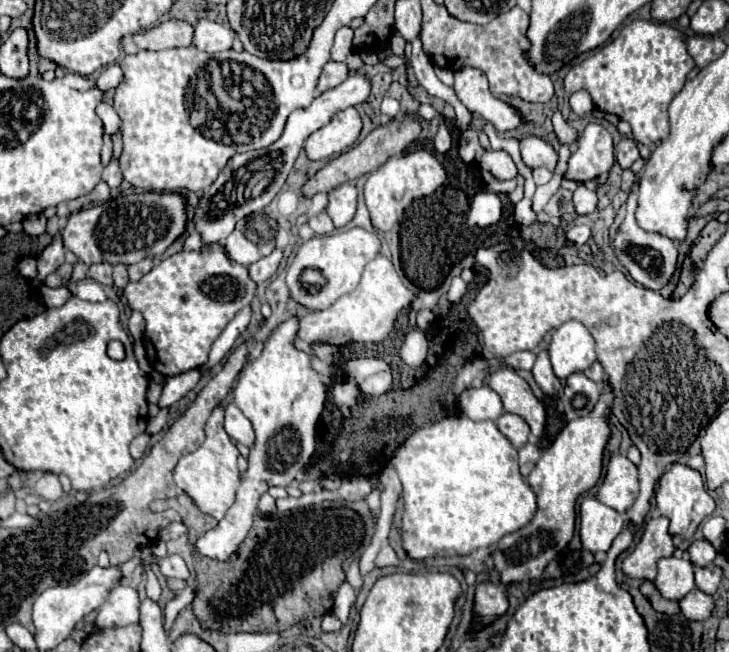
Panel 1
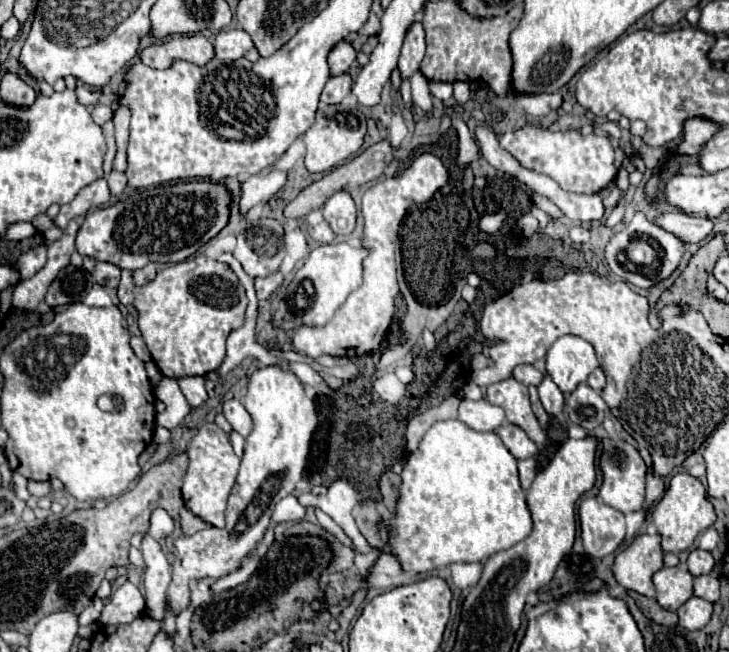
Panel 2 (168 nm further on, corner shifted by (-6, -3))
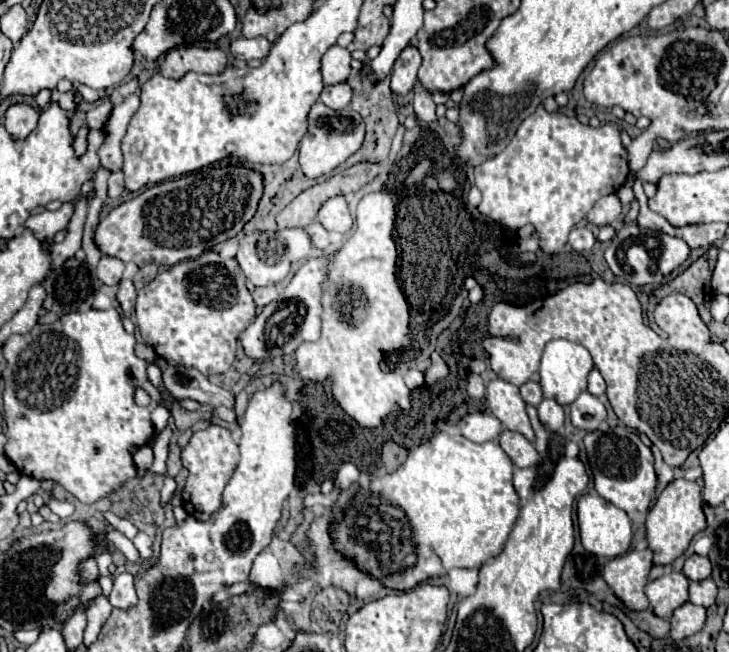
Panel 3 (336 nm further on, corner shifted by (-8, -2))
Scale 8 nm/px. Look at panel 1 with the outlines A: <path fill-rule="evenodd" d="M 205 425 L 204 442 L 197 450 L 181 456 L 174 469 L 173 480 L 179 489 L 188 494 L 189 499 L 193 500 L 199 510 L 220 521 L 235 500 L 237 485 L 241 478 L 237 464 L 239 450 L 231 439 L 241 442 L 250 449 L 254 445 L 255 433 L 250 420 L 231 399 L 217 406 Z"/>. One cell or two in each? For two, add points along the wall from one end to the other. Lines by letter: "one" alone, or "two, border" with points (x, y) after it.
A: two, border (224, 404), (223, 427), (231, 438)

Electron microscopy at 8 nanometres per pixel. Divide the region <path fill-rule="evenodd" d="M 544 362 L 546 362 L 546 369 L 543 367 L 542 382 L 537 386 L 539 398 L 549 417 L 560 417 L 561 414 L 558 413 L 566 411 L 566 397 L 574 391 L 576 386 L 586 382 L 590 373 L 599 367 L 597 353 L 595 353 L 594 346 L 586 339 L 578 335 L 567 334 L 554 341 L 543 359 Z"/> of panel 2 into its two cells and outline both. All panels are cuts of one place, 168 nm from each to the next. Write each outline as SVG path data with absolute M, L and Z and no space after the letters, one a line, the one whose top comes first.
M572 334L558 337L548 349L544 362L544 373L550 375L565 397L580 383L586 382L590 373L599 367L594 346Z
M543 374L542 382L538 384L537 391L540 401L549 417L560 417L561 414L558 413L560 413L560 411L562 411L562 413L566 411L566 397L562 394L562 391L559 390L558 385L552 381L550 375Z

